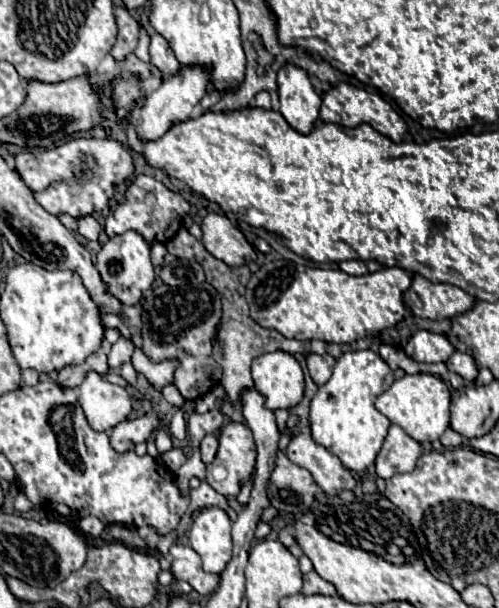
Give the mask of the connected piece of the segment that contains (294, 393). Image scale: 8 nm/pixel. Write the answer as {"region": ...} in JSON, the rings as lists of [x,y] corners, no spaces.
{"region":[[[269,352],[255,358],[253,366],[255,390],[265,396],[269,410],[295,408],[305,394],[305,380],[299,362],[287,352]]]}

